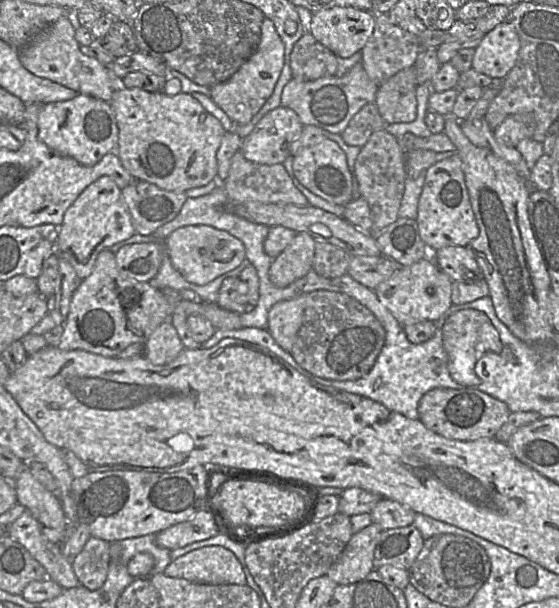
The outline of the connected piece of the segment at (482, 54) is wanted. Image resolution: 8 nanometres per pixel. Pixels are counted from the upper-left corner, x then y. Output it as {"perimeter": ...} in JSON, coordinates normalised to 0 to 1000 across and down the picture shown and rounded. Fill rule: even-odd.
{"perimeter":[[[907,33],[866,58],[850,79],[844,113],[898,133],[919,110],[930,84],[930,64]]]}

